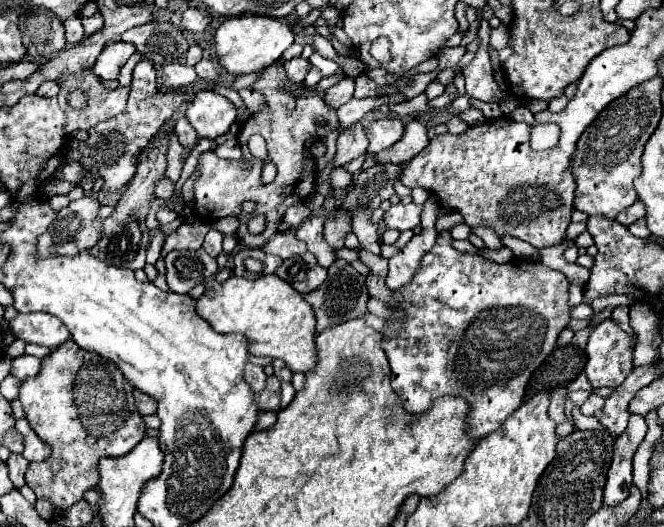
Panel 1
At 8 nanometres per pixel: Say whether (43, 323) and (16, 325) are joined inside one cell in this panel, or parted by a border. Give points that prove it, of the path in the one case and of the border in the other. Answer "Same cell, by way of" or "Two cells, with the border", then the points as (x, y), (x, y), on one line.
Same cell, by way of (32, 317)

